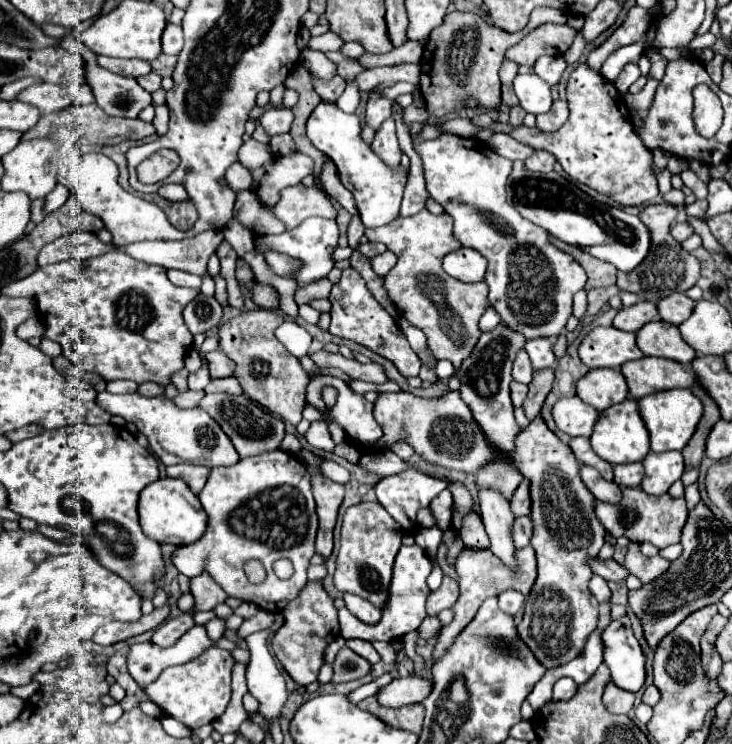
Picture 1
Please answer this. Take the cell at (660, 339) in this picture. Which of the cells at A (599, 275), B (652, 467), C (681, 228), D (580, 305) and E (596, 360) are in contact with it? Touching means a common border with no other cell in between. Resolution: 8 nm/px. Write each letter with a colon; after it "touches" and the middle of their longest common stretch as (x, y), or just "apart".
A: apart
B: apart
C: apart
D: apart
E: touches (638, 346)

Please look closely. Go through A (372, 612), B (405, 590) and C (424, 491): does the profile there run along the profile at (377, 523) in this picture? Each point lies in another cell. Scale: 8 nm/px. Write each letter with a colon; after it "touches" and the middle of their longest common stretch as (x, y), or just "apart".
A: touches (363, 597)
B: touches (391, 576)
C: touches (391, 516)

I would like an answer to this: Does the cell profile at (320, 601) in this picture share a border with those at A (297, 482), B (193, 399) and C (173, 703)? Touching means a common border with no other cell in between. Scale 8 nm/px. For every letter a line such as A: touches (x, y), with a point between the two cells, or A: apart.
A: touches (297, 595)
B: apart
C: apart

